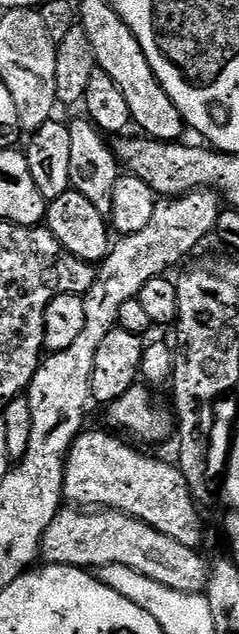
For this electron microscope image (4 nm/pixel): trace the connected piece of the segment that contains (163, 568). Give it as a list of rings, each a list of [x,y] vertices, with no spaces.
[[[61,509],[55,520],[46,528],[39,557],[54,566],[99,568],[106,564],[126,564],[126,568],[134,568],[134,572],[142,572],[142,576],[150,576],[150,580],[158,580],[158,584],[166,584],[166,588],[174,588],[178,592],[204,594],[208,585],[209,563],[200,552],[186,548],[186,544],[178,544],[178,540],[170,540],[170,536],[162,536],[162,532],[150,528],[150,524],[117,510]]]

